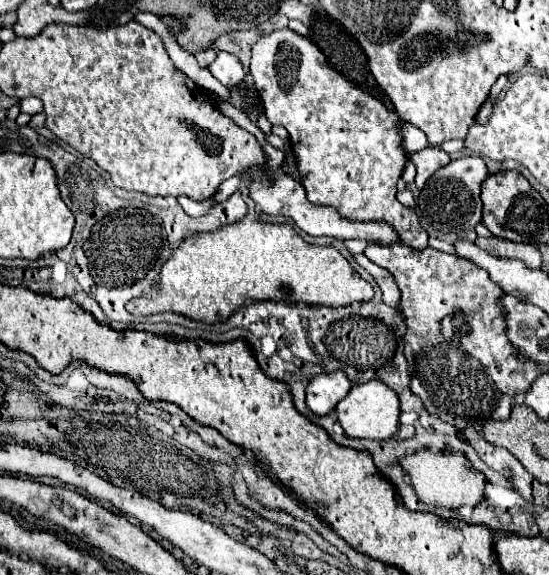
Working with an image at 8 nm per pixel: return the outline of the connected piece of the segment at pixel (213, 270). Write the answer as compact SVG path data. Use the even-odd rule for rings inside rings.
M245 217L217 231L197 233L185 239L165 261L159 273L159 285L147 297L129 301L127 311L133 315L175 311L197 321L217 323L225 321L247 299L341 307L355 301L363 303L371 297L373 287L351 269L335 247L305 243L289 223L273 225ZM283 273L285 291L275 291L273 285L283 281Z

